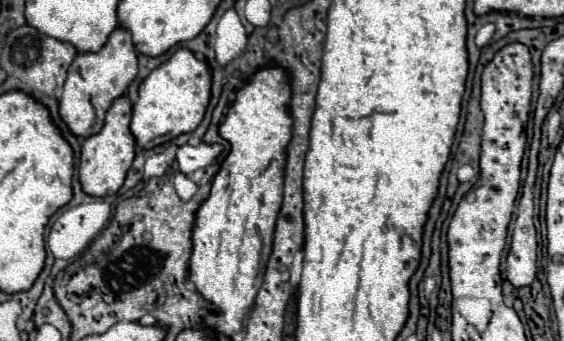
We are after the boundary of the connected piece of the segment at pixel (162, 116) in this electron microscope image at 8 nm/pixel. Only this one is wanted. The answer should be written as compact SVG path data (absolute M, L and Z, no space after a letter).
M180 47L166 63L156 67L140 85L138 101L134 103L132 113L132 135L136 145L142 149L154 149L156 145L170 143L174 137L182 133L194 131L208 107L212 87L212 69L206 61L196 59L196 55Z

